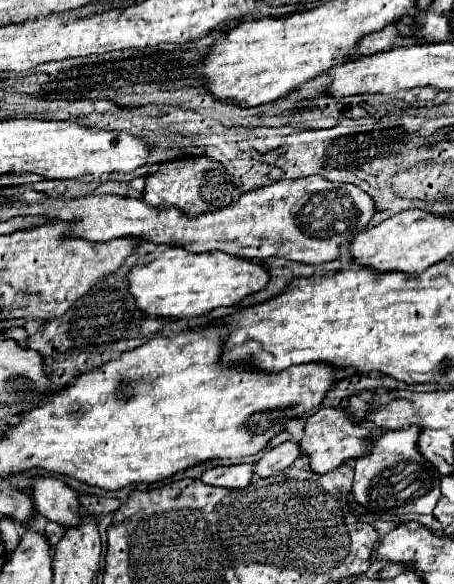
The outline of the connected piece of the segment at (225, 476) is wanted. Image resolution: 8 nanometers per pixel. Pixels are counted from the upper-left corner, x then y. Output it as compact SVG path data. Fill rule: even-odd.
M237 463L237 465L219 465L211 467L201 475L201 481L205 485L215 485L215 487L247 487L251 477L253 477L253 463Z

